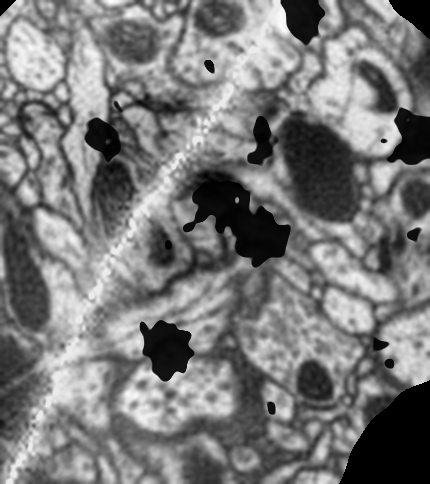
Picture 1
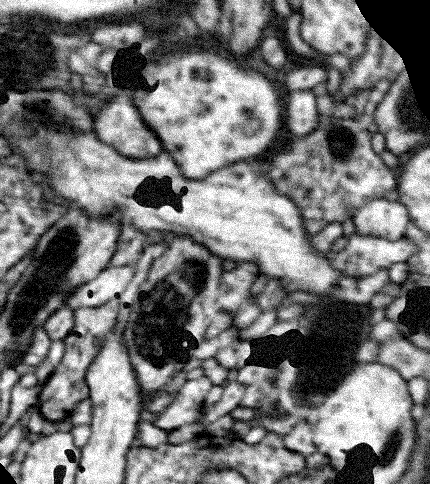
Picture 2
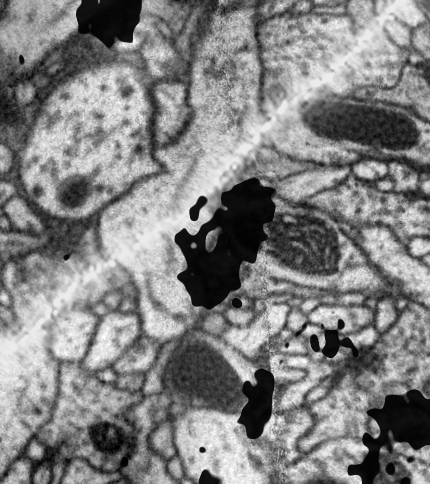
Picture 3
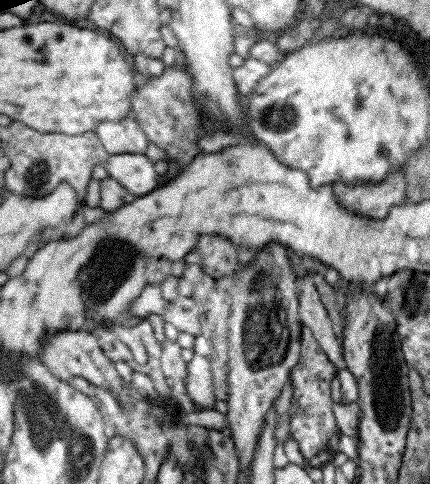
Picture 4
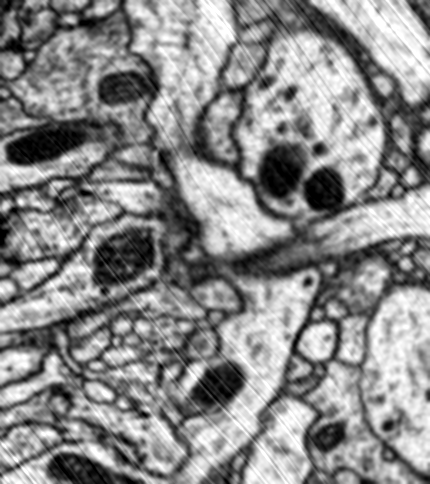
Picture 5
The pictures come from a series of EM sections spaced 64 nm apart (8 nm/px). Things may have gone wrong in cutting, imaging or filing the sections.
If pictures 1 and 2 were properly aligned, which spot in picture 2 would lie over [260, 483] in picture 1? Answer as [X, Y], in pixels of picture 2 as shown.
[290, 32]

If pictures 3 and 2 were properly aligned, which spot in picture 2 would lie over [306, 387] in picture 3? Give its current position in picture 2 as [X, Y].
[259, 422]

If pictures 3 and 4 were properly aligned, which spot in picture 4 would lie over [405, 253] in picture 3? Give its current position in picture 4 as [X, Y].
[282, 432]

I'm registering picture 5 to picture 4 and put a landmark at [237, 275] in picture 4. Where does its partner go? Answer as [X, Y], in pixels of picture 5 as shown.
[182, 270]

